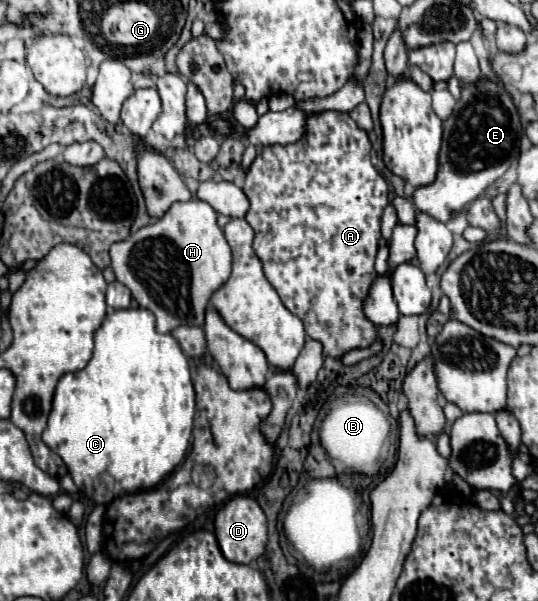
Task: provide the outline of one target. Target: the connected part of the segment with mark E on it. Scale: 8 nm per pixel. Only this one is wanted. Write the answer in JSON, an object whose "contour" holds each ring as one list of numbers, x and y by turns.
{"contour":[[480,78,474,84,462,86,462,98,458,100,452,116,444,122,436,180,414,190,412,200,416,208,440,222,450,222,466,204,474,202,492,182,516,164,520,138,522,124,518,110,502,82,496,84]]}

